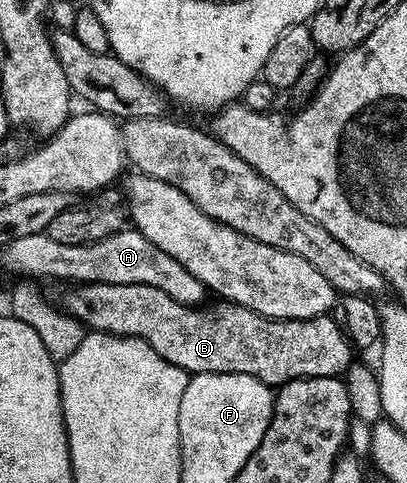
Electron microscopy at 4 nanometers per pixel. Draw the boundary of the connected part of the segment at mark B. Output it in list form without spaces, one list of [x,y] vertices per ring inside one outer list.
[[[116,283],[105,285],[75,284],[60,300],[61,308],[71,317],[81,321],[87,330],[95,333],[111,333],[117,337],[136,336],[144,339],[156,355],[168,359],[176,367],[193,375],[196,373],[239,373],[252,375],[265,385],[277,387],[301,377],[342,377],[352,364],[350,340],[340,331],[333,316],[313,317],[303,321],[275,321],[243,305],[219,300],[211,309],[185,305],[172,295],[164,295],[160,287],[148,287],[140,283]]]

